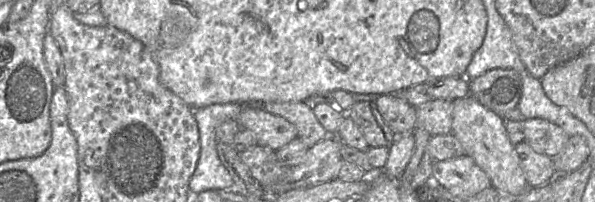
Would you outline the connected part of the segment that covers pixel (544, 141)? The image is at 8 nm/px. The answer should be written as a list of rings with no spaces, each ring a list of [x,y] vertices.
[[[525,119],[521,123],[521,137],[536,152],[557,157],[564,149],[570,136],[558,125],[546,119]]]

